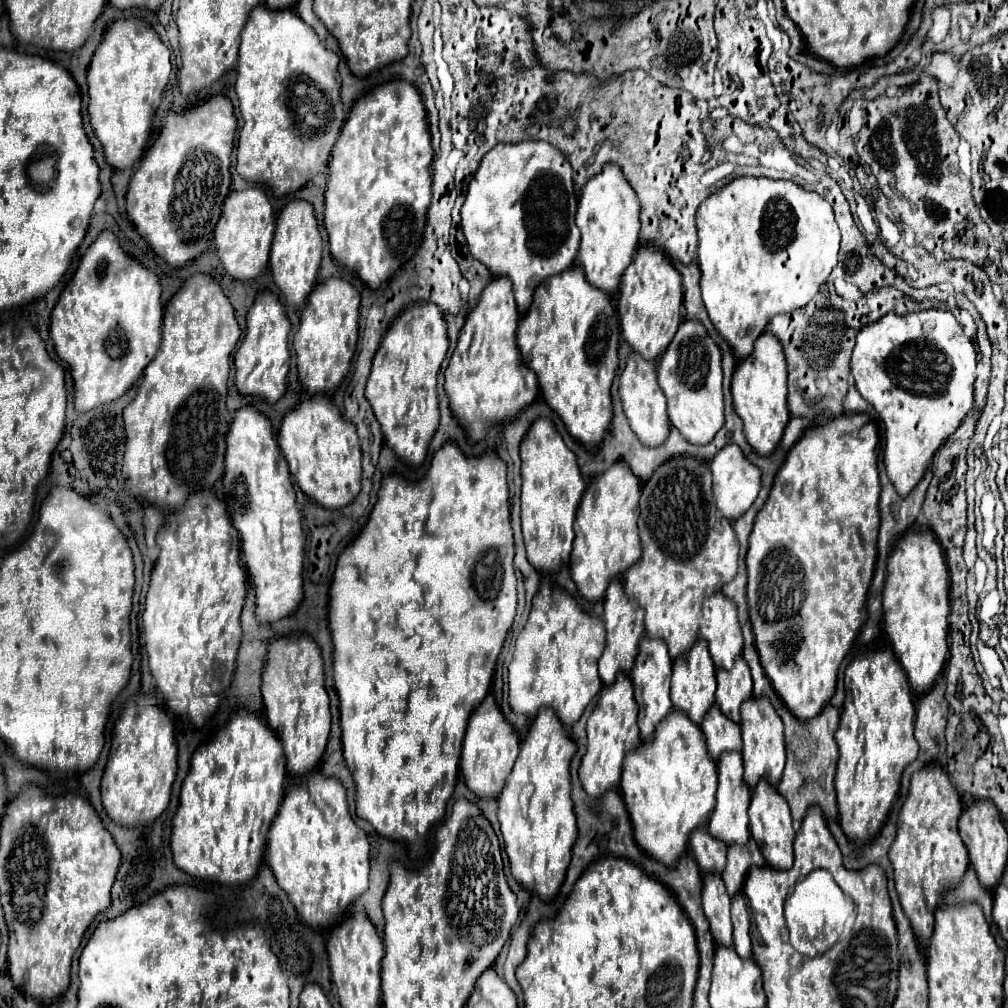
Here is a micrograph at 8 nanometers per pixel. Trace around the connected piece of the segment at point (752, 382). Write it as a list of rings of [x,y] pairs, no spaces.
[[[764,332],[756,344],[754,352],[744,358],[734,376],[732,376],[732,398],[734,398],[734,410],[744,422],[744,434],[748,444],[754,448],[758,456],[768,456],[778,446],[784,426],[790,420],[788,408],[786,408],[786,358],[780,340],[772,332]]]

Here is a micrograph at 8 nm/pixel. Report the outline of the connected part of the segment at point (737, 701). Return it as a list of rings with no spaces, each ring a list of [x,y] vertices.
[[[738,658],[730,670],[716,670],[716,704],[734,722],[740,720],[740,704],[752,696],[752,678],[748,664]]]

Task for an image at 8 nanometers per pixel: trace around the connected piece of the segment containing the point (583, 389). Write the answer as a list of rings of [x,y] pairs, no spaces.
[[[578,266],[564,270],[556,280],[544,280],[534,292],[534,302],[530,310],[522,316],[518,324],[516,332],[518,348],[526,364],[536,372],[540,390],[548,406],[562,418],[568,432],[590,450],[598,446],[598,442],[604,438],[612,422],[610,388],[618,370],[618,354],[616,354],[618,338],[620,338],[618,316],[610,296],[600,288],[592,286],[586,280],[584,270]]]

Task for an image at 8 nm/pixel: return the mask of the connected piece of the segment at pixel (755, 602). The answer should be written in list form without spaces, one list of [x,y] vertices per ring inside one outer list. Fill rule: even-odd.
[[[842,414],[834,420],[830,420],[826,426],[818,428],[806,428],[804,436],[794,444],[794,448],[788,452],[782,468],[778,470],[770,496],[762,510],[756,516],[752,534],[750,534],[750,548],[746,554],[746,568],[748,568],[748,608],[750,608],[750,620],[752,620],[752,632],[754,632],[754,644],[760,656],[760,664],[770,678],[774,690],[794,712],[794,716],[802,720],[810,720],[818,716],[822,706],[832,698],[836,690],[836,676],[840,662],[848,654],[852,640],[856,638],[858,628],[862,626],[866,618],[864,602],[866,602],[866,592],[872,582],[874,574],[874,562],[876,562],[876,536],[878,536],[878,526],[880,526],[880,514],[878,514],[878,496],[880,496],[880,480],[878,480],[878,452],[876,452],[876,442],[878,442],[878,430],[876,424],[866,416],[866,414]],[[794,634],[796,640],[800,642],[786,642],[786,638]]]

